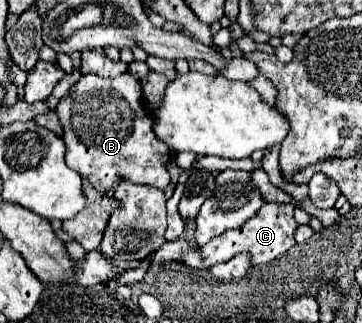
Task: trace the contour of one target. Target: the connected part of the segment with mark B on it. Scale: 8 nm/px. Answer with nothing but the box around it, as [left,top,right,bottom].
[56,73,172,195]

